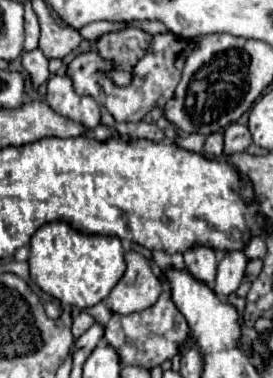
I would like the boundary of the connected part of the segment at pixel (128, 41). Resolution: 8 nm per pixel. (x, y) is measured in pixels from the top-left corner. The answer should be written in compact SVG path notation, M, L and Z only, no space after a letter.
M125 26L123 30L99 36L91 44L91 50L97 52L103 60L111 62L111 68L105 70L105 74L111 78L113 84L129 86L133 80L135 64L145 56L151 44L153 34L135 26Z

